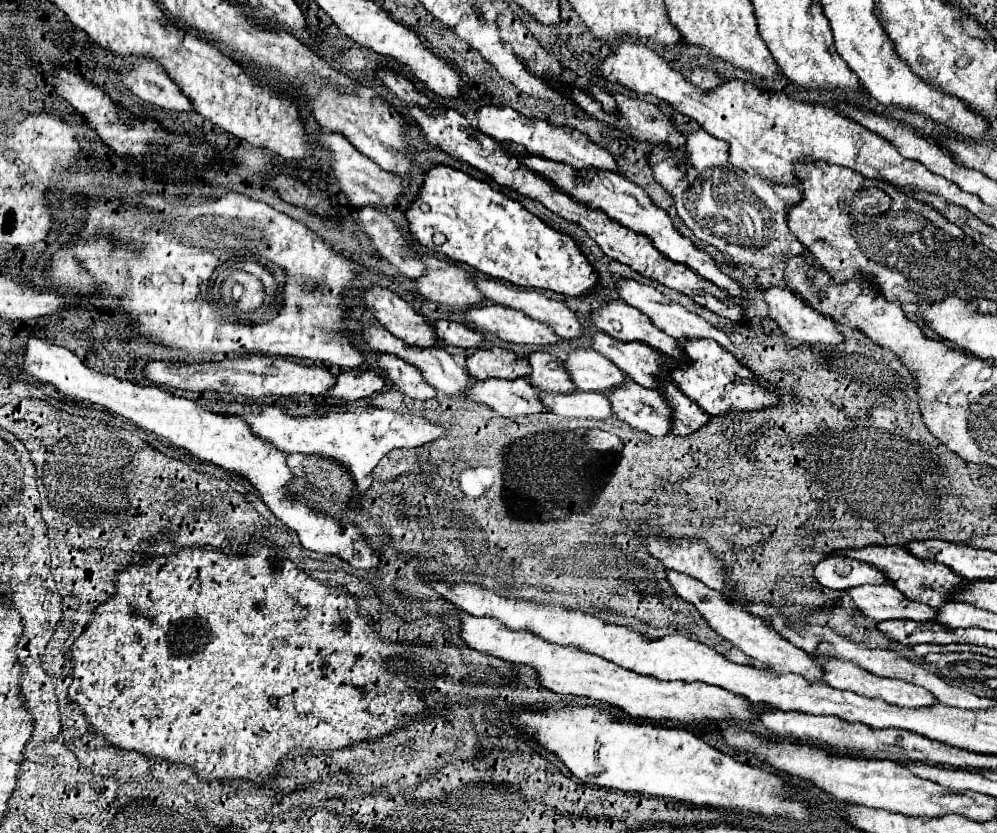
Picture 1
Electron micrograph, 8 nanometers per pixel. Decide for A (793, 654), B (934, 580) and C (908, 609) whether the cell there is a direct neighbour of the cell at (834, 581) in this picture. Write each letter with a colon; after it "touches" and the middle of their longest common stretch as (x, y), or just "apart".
A: apart
B: touches (865, 562)
C: touches (867, 584)

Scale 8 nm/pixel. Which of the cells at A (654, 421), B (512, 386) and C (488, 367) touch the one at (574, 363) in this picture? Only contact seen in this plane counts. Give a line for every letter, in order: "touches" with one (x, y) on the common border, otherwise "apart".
A: touches (617, 388)
B: apart
C: apart

